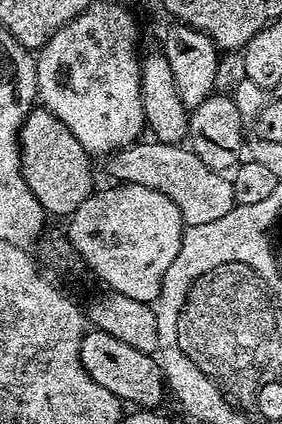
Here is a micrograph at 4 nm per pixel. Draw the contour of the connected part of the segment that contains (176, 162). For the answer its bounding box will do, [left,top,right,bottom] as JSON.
[102,141,236,227]

